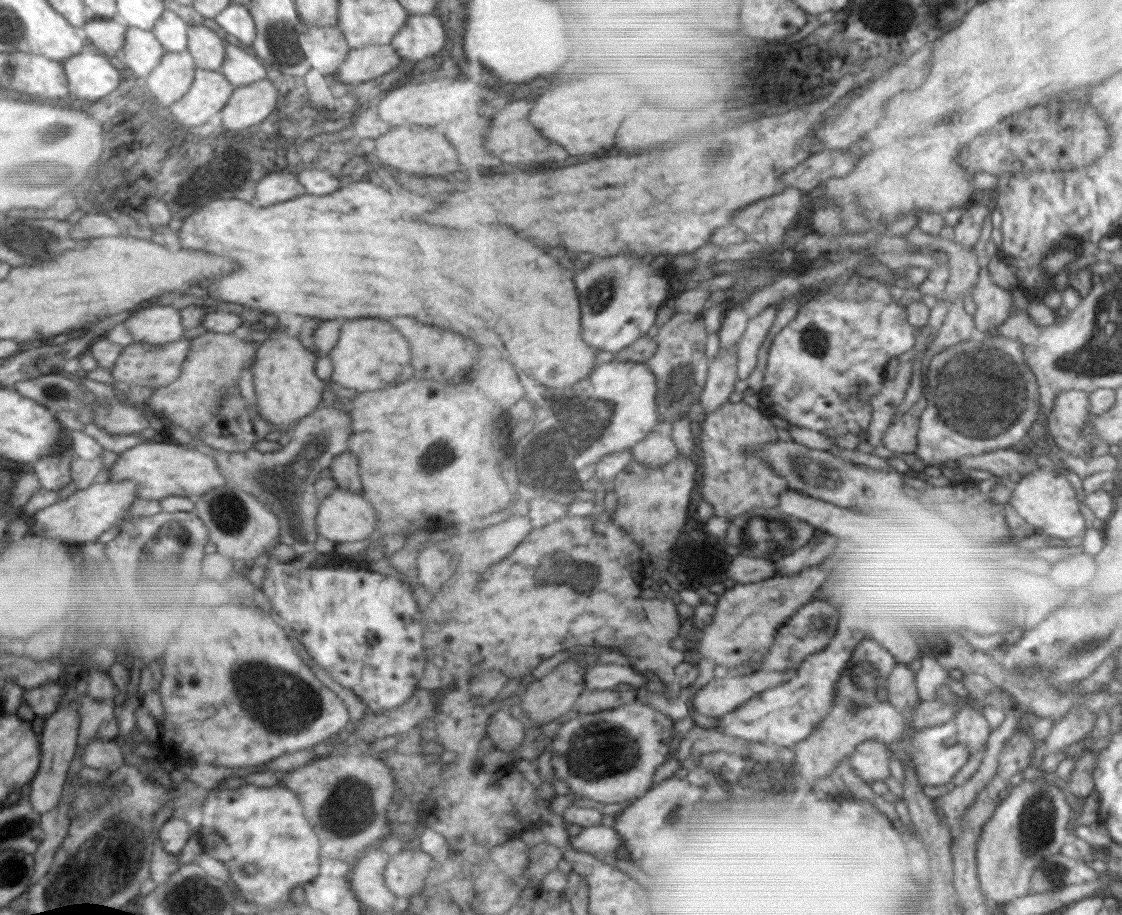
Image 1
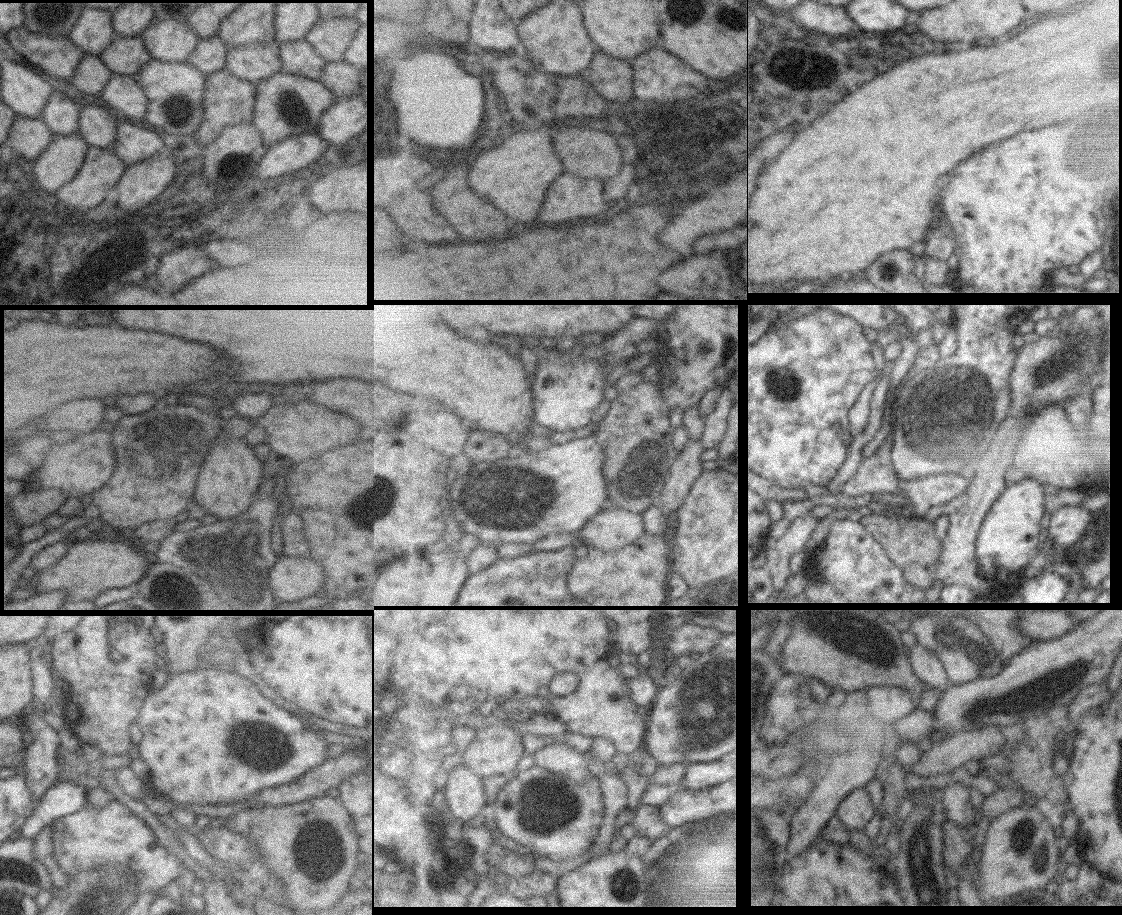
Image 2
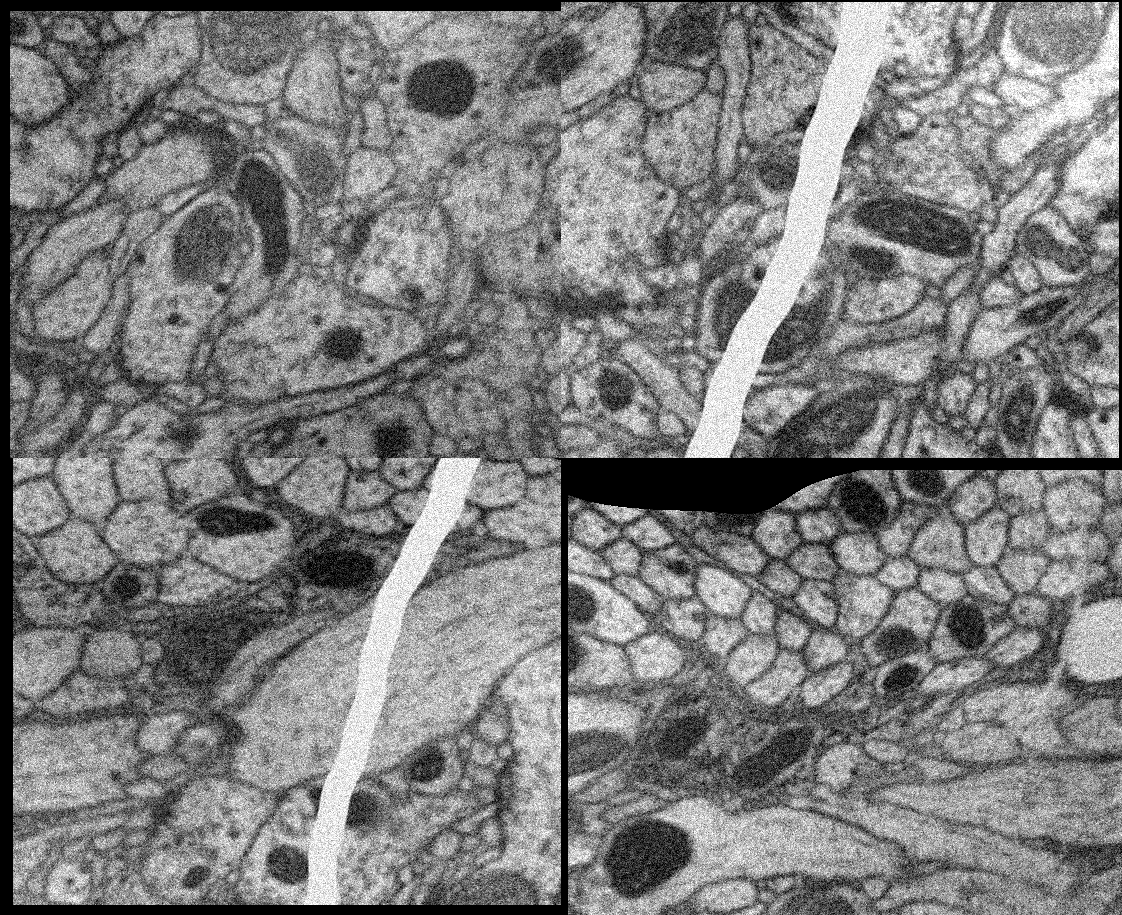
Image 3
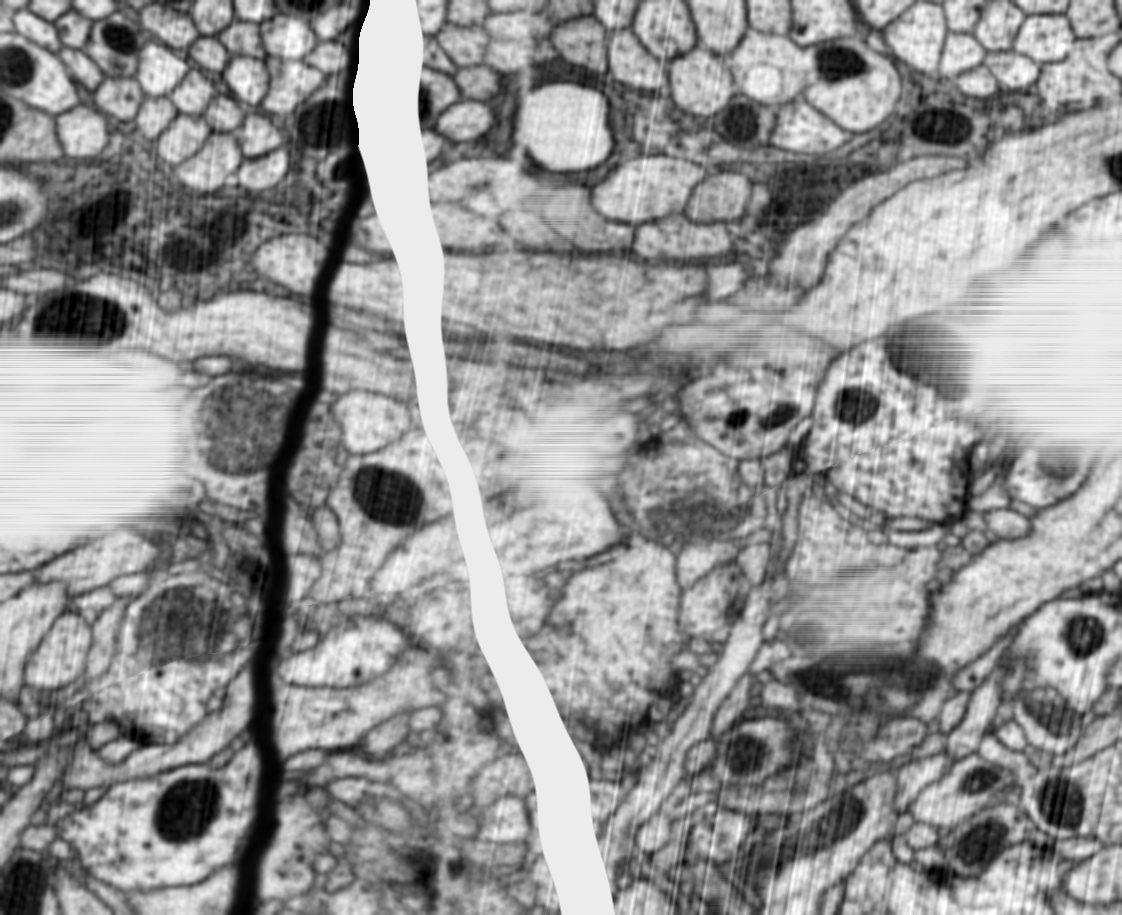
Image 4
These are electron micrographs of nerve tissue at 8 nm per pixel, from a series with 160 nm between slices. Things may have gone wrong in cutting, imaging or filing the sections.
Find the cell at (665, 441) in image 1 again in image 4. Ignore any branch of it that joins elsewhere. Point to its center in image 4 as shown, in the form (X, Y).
(700, 557)

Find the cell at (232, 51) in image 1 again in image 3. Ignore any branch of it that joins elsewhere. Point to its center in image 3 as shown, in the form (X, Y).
(823, 650)

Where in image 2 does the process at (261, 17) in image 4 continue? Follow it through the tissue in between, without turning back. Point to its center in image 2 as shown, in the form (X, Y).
(132, 19)

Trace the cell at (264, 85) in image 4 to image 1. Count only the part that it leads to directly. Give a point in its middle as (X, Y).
(235, 20)

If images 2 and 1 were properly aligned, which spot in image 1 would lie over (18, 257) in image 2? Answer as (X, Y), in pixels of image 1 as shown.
(121, 172)

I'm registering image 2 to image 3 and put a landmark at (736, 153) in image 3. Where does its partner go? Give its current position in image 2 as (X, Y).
(672, 597)

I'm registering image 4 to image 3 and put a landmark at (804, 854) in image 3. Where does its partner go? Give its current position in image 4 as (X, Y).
(254, 341)

